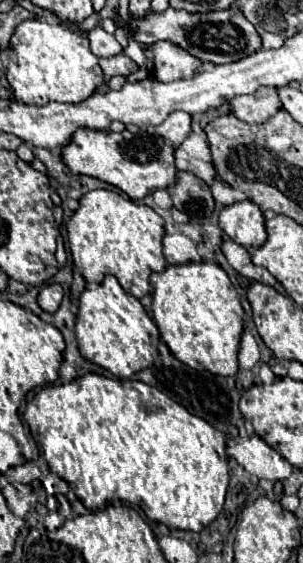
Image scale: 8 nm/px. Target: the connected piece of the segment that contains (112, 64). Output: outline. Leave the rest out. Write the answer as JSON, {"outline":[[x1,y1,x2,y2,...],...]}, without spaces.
{"outline":[[117,54,117,56,111,56,111,58,99,58,99,66,103,70,103,76,105,76,105,82,103,86,99,86,99,92,107,92,107,80,121,74,121,76,129,76,131,72,137,70,137,64,127,58,125,54]]}

